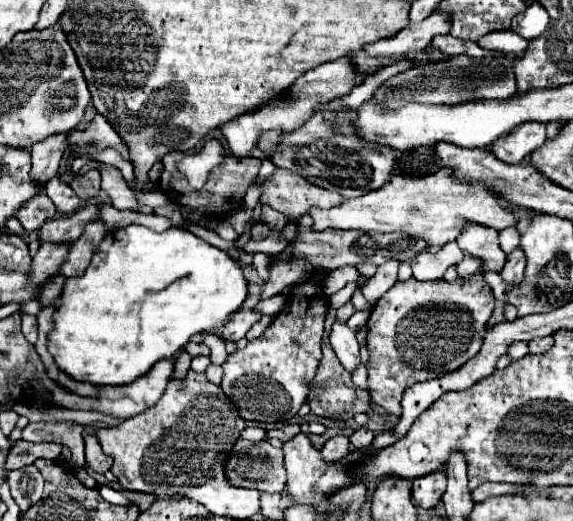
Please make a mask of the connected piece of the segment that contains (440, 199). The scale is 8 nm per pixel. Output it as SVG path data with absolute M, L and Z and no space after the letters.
M439 169L435 173L427 173L427 175L395 175L395 179L391 179L385 187L381 187L377 191L369 191L367 195L361 195L357 199L345 199L341 205L331 207L331 209L311 207L309 215L313 219L313 229L315 231L323 231L327 227L333 227L333 229L381 231L381 233L405 231L405 233L409 233L415 239L423 239L427 243L427 247L435 247L435 249L441 249L449 241L455 241L465 221L481 223L481 225L497 229L497 231L505 229L505 227L511 227L515 223L515 217L511 215L511 211L507 211L497 201L497 195L493 191L485 189L483 185L455 183L455 181L451 181L451 171L445 171L445 169Z

